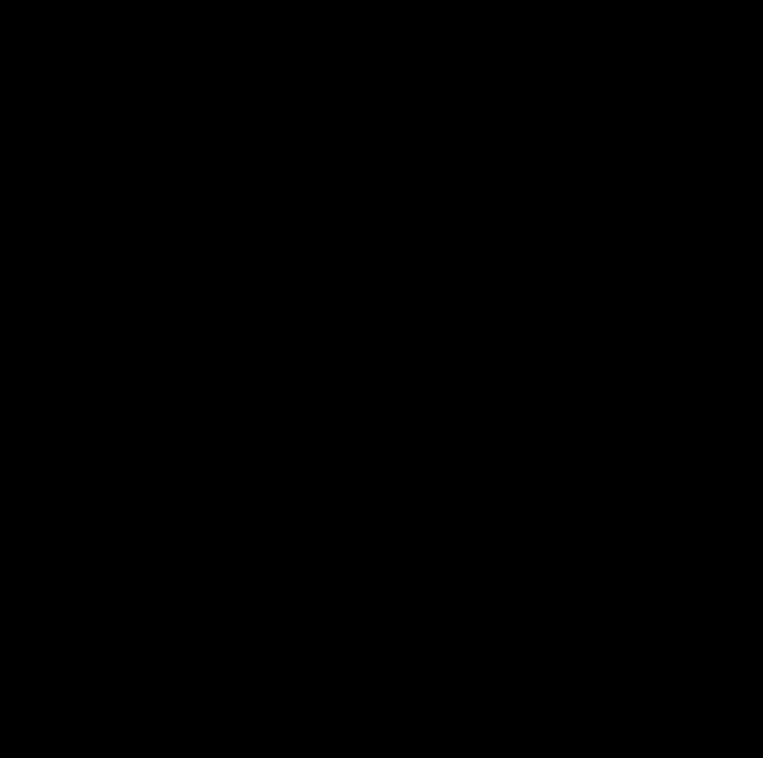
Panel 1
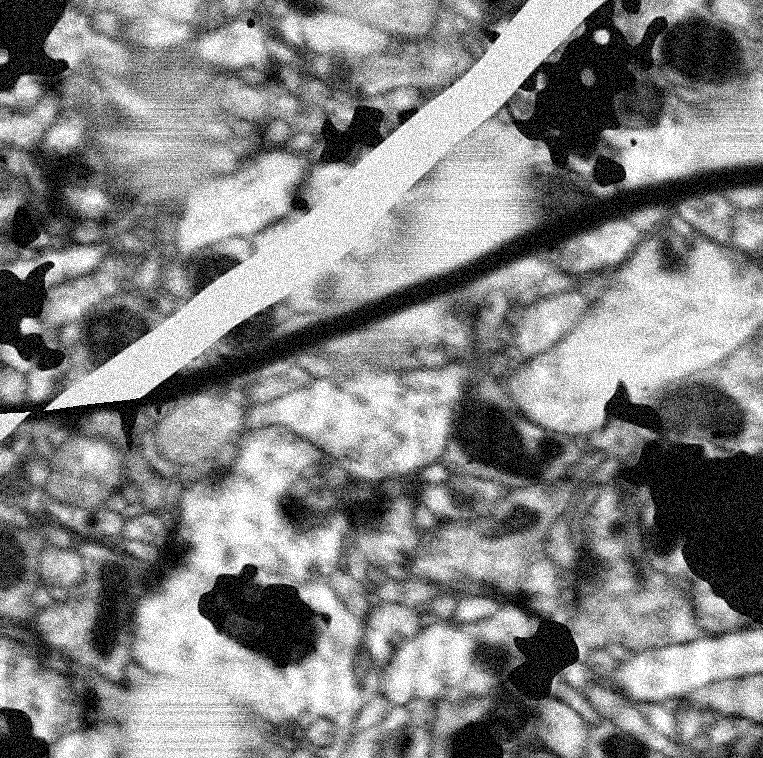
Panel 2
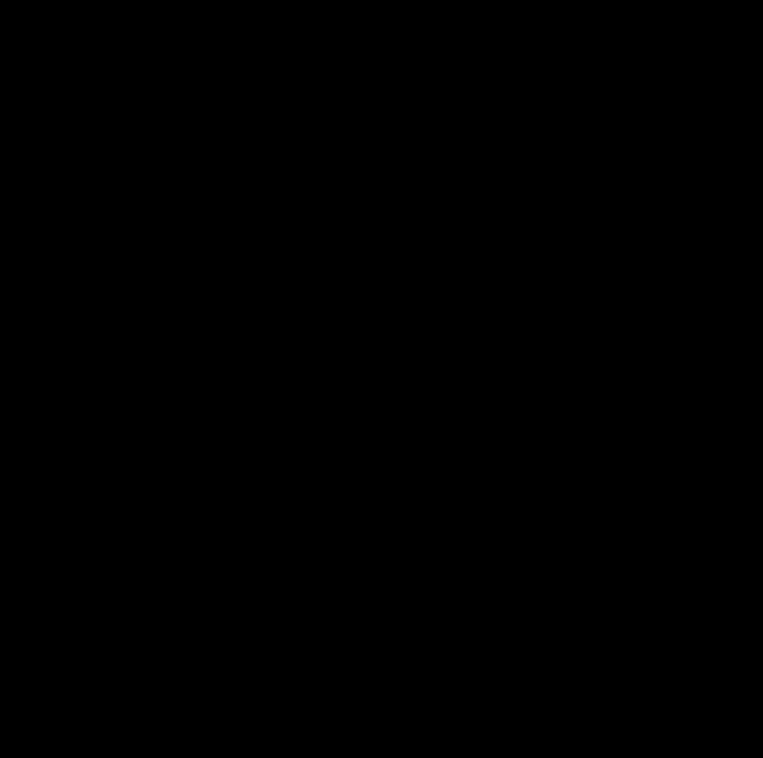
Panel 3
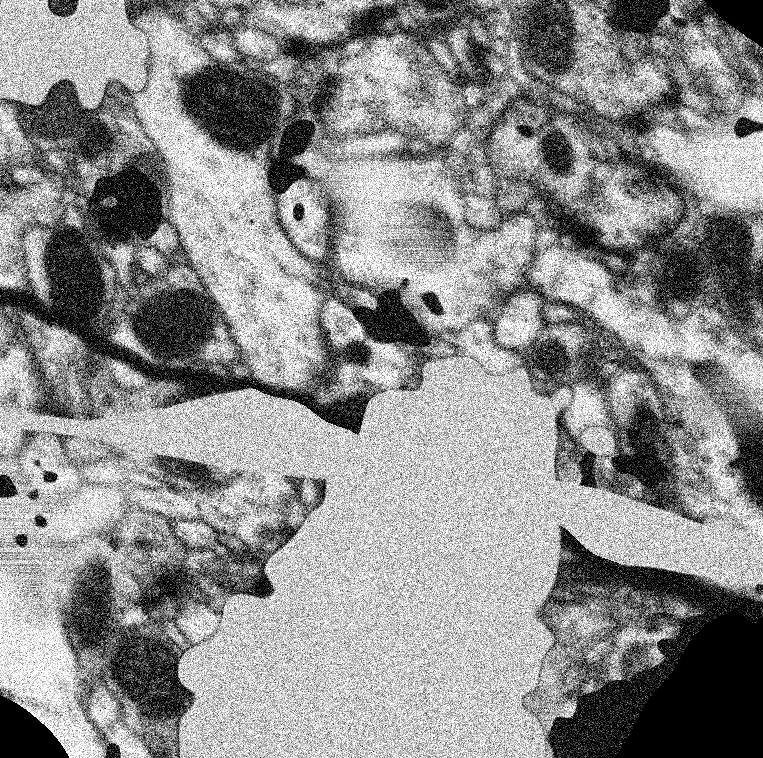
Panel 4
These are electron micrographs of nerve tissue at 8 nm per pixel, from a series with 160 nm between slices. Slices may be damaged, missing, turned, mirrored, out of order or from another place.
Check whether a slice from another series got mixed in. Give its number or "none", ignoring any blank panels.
none

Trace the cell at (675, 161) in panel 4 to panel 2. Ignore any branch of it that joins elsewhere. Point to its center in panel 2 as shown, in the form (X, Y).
(321, 32)

